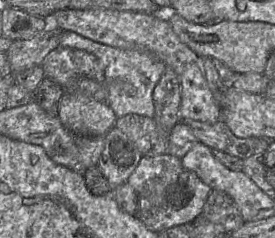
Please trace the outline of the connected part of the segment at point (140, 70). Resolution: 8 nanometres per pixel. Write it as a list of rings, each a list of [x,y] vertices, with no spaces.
[[[63,31],[60,46],[79,49],[97,57],[104,71],[104,82],[108,89],[108,102],[116,118],[128,114],[154,117],[153,91],[166,65],[153,54],[143,50],[123,50],[83,37],[73,31]]]

